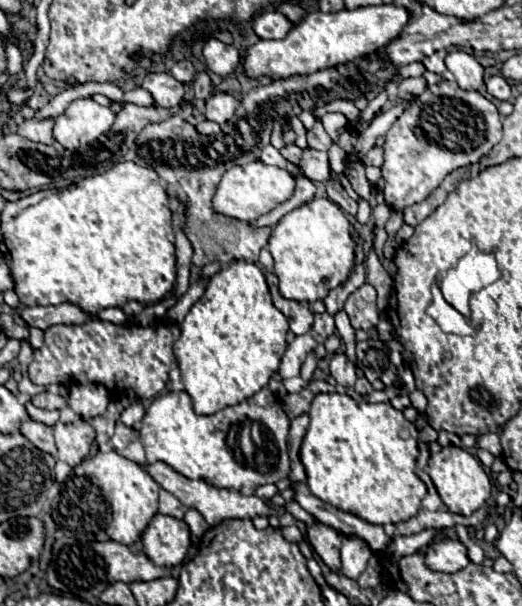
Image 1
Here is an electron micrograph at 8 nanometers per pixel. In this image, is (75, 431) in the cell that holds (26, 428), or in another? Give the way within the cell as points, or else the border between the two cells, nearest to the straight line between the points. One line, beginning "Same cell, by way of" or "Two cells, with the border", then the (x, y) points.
Two cells, with the border (52, 427), (55, 443), (57, 446), (57, 459)

